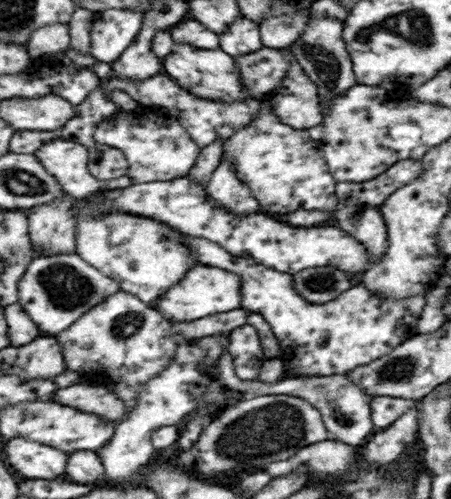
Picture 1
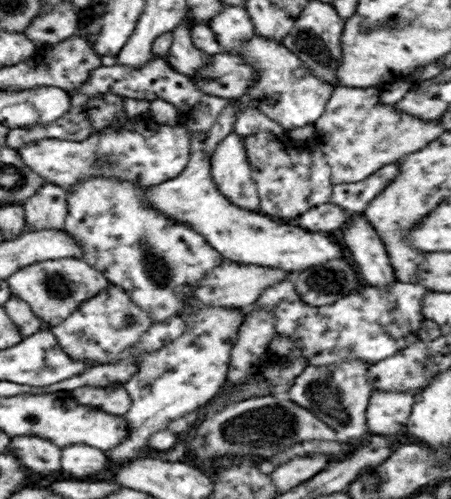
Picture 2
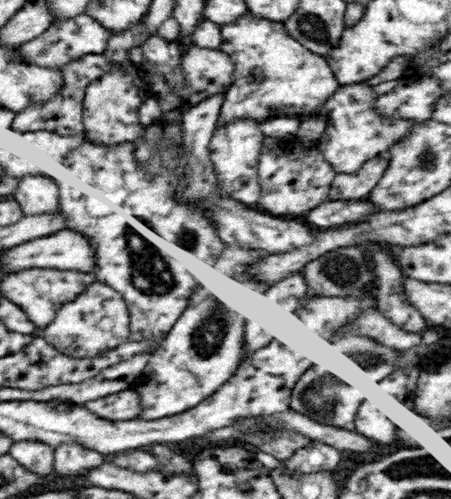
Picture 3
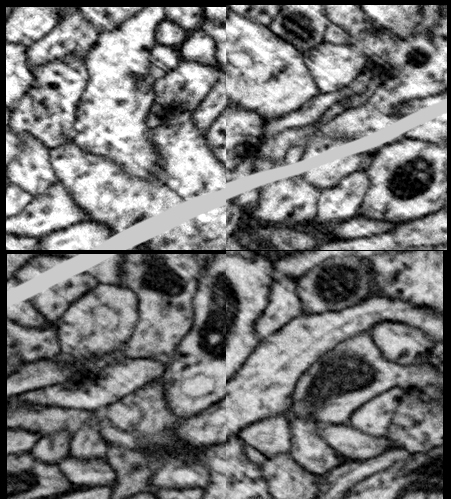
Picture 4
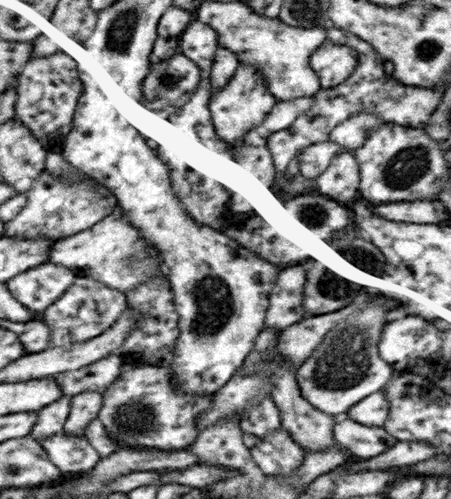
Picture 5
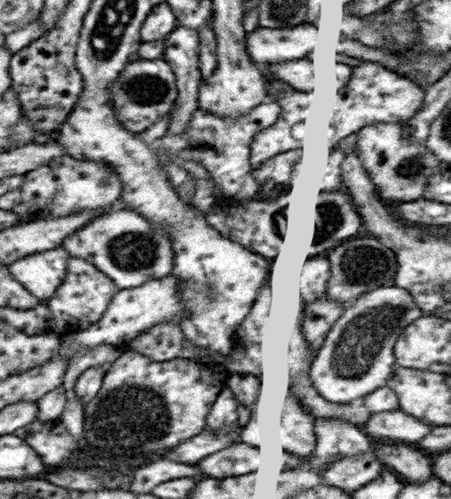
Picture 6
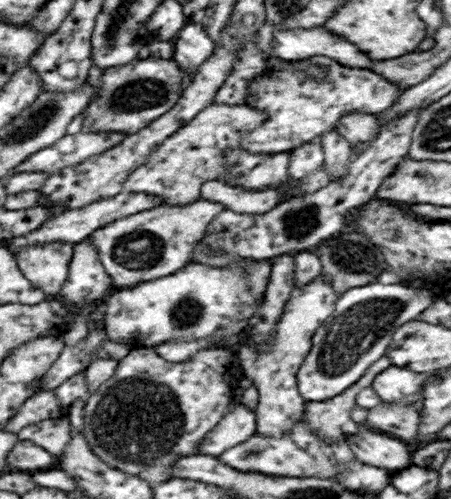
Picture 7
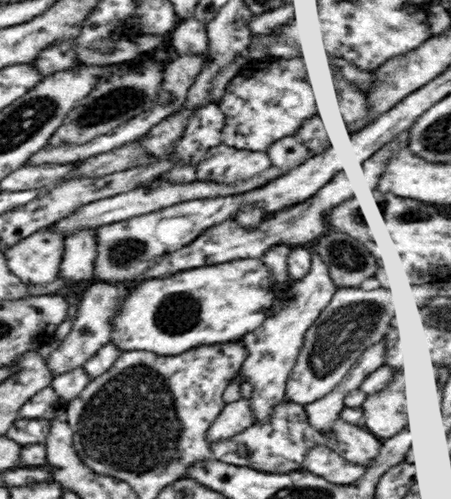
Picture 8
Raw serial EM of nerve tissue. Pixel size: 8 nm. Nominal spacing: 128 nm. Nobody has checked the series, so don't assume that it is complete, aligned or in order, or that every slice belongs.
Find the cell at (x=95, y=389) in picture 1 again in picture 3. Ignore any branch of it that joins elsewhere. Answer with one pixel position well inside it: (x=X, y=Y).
(x=123, y=406)

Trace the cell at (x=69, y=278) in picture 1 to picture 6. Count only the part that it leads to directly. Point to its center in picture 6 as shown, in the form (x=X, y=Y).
(x=42, y=275)

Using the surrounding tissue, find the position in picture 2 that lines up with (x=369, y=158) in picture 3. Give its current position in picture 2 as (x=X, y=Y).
(x=363, y=166)

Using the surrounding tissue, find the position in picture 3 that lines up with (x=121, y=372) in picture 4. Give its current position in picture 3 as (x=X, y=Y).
(x=107, y=370)

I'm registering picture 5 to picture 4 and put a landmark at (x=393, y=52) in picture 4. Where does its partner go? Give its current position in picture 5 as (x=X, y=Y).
(x=404, y=45)

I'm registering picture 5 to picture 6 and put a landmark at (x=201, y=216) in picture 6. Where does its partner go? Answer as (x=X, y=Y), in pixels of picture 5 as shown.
(x=201, y=225)

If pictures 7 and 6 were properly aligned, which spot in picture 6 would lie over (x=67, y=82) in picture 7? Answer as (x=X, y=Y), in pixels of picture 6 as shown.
(x=57, y=81)

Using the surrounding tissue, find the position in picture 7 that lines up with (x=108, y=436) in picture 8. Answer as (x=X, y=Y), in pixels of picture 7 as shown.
(x=114, y=435)

